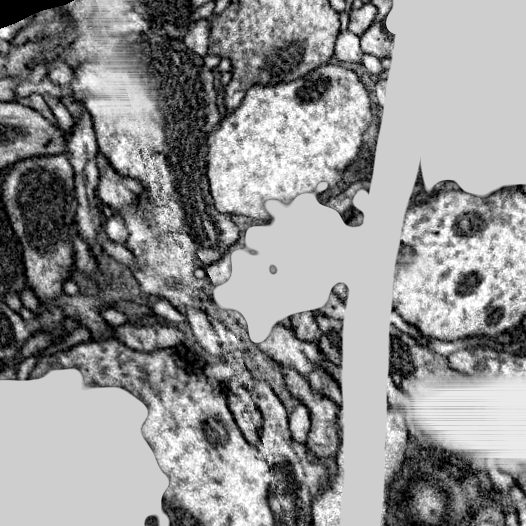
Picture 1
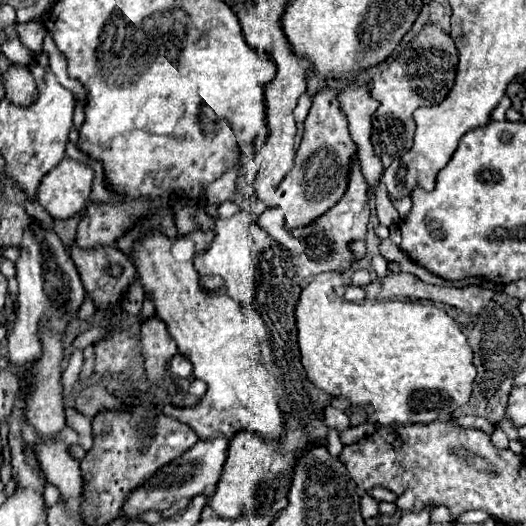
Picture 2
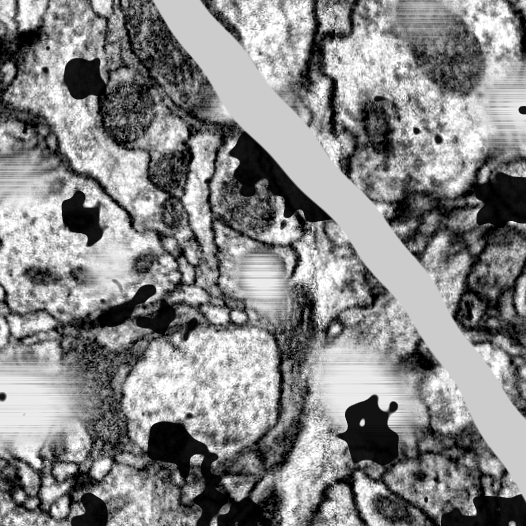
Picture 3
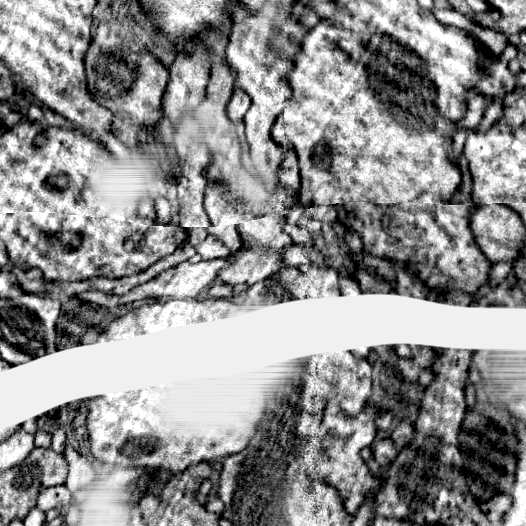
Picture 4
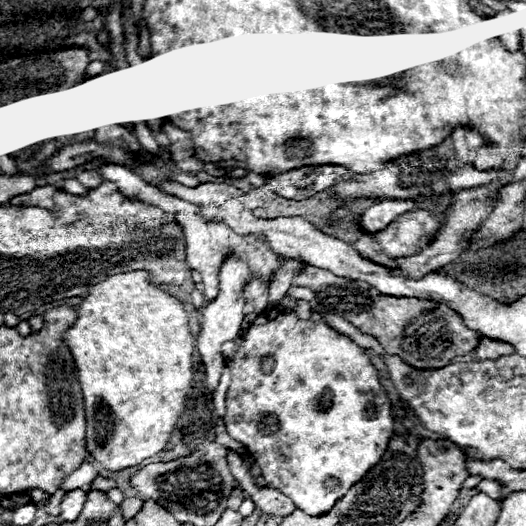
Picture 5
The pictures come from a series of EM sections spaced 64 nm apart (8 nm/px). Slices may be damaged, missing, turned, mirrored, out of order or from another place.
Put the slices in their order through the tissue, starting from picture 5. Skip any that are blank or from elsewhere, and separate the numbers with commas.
5, 1, 4, 2, 3

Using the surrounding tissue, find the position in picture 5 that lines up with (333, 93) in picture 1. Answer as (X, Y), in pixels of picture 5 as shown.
(117, 431)

